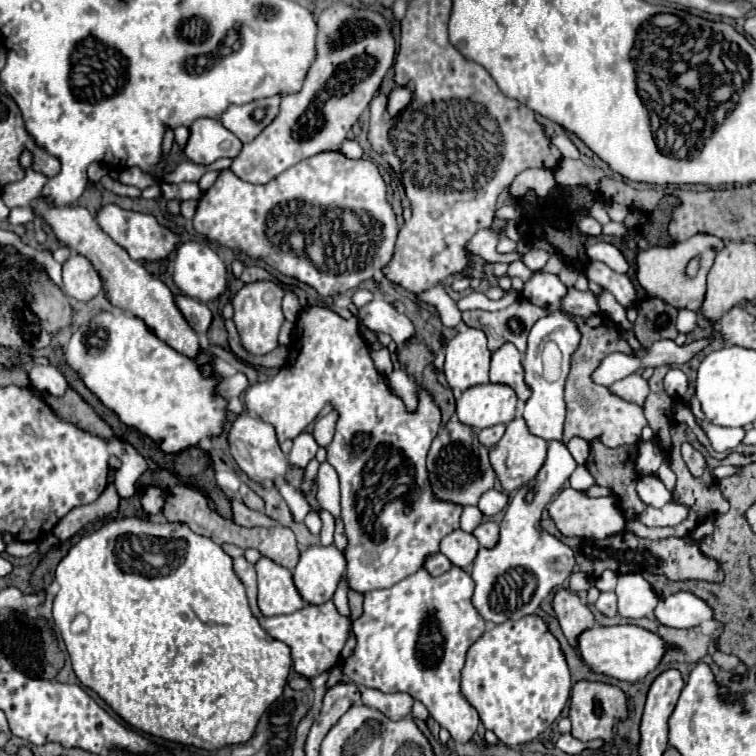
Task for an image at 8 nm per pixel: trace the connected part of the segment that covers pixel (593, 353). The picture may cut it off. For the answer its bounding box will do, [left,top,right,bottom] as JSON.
[563,314,647,448]

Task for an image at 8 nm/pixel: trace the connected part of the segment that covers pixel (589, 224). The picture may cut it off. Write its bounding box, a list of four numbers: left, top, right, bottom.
[579,218,601,236]

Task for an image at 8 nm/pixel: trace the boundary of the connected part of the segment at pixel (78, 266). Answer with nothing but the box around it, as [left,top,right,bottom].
[63,252,103,302]

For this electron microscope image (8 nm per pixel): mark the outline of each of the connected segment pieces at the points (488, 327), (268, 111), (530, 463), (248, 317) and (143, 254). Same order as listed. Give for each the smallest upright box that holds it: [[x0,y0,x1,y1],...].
[[463,300,549,352],[221,96,281,144],[489,401,547,492],[231,280,285,354],[97,204,179,262]]

